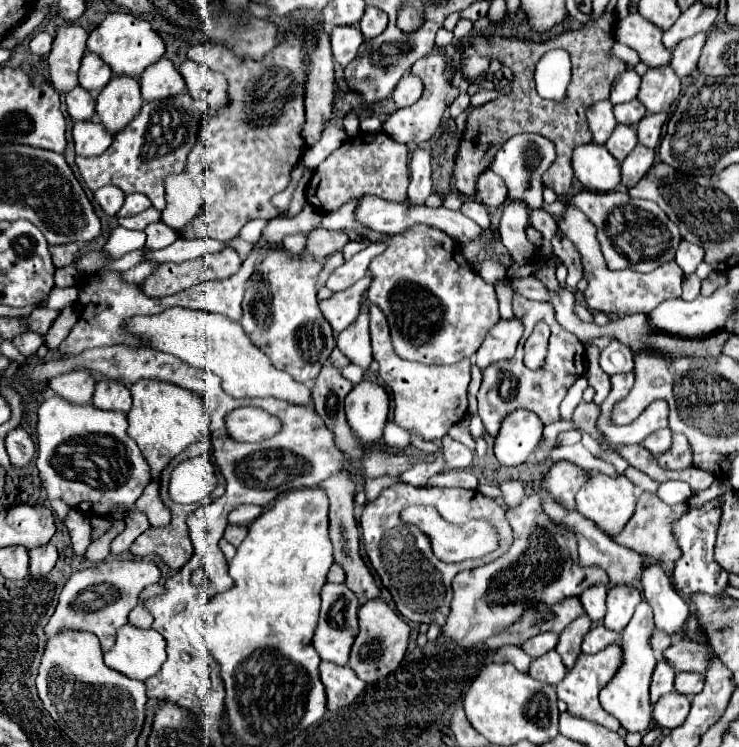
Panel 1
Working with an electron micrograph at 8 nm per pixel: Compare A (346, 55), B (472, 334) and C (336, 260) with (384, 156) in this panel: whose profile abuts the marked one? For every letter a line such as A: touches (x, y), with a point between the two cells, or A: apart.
A: apart
B: touches (341, 205)
C: apart

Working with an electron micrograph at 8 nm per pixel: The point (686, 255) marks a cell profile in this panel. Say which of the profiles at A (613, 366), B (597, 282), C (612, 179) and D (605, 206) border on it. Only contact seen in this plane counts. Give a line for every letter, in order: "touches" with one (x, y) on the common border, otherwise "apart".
A: apart
B: touches (679, 267)
C: apart
D: touches (676, 249)

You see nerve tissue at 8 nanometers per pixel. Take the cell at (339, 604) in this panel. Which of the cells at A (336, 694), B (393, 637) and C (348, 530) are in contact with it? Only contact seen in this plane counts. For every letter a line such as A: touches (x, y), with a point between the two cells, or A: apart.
A: touches (334, 662)
B: touches (356, 634)
C: touches (353, 592)

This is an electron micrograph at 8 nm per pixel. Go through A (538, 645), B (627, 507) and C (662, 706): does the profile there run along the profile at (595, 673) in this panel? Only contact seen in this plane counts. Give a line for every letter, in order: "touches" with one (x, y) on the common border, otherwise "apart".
A: apart
B: apart
C: apart

